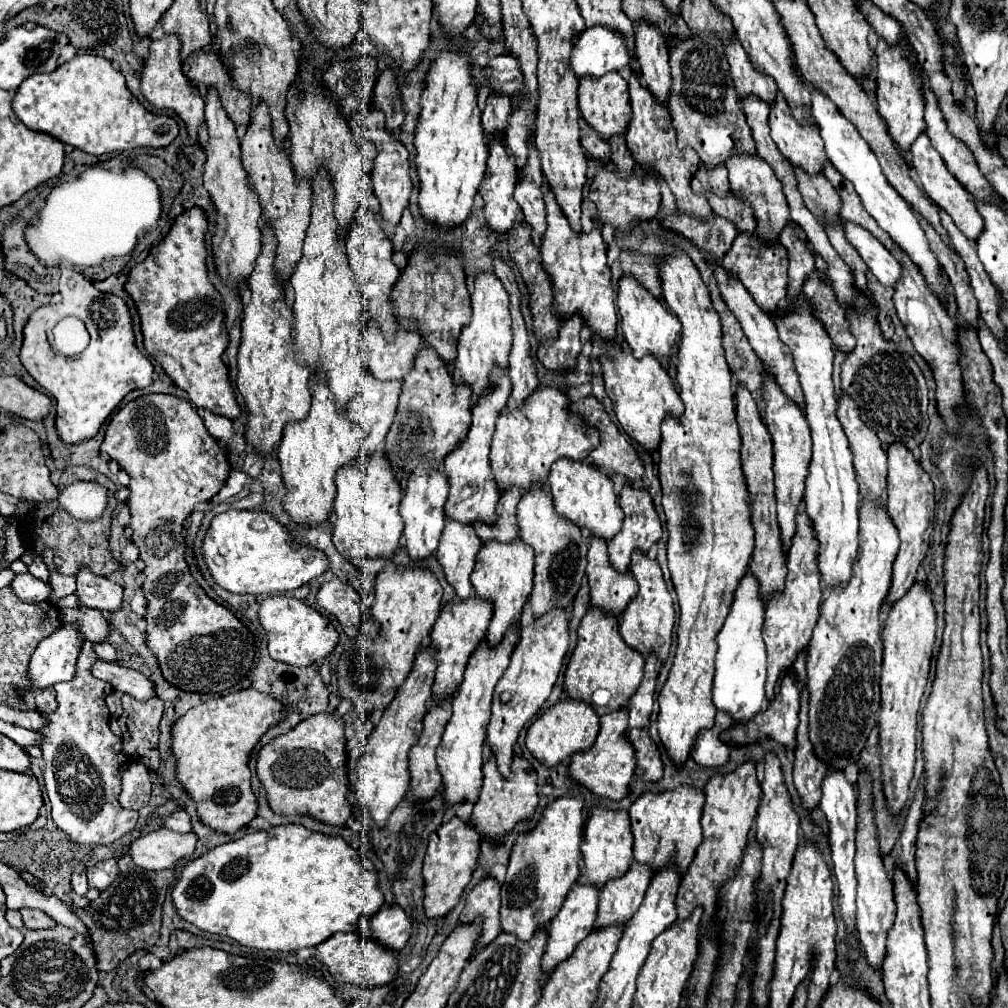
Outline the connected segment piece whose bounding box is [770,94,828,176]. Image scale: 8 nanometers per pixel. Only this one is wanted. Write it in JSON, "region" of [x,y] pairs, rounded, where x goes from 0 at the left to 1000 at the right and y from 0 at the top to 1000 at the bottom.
{"region":[[[772,93],[772,99],[764,105],[764,127],[766,139],[780,161],[796,167],[802,175],[815,173],[821,155],[813,131],[810,125],[794,125],[776,93]]]}

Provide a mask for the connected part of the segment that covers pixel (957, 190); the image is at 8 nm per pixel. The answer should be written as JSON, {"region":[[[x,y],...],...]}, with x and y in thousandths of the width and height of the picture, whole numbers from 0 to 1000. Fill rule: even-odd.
{"region":[[[913,133],[911,139],[905,143],[905,167],[907,167],[907,173],[915,185],[915,188],[919,190],[919,194],[931,204],[935,206],[944,218],[946,222],[954,228],[954,232],[962,238],[968,238],[976,226],[976,220],[974,220],[974,214],[972,210],[968,208],[968,202],[964,198],[964,194],[956,188],[956,185],[940,171],[935,155],[927,149],[927,145],[923,143],[923,137],[919,133]]]}

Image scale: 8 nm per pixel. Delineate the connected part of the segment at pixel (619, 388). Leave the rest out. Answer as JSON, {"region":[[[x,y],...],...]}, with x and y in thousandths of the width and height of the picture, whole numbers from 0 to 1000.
{"region":[[[621,341],[605,343],[603,351],[597,353],[595,359],[599,367],[601,389],[609,399],[609,409],[619,429],[627,437],[631,437],[641,448],[645,450],[651,448],[655,442],[655,421],[659,413],[675,413],[675,409],[679,409],[679,401],[673,389],[669,387],[663,369],[647,353],[639,353],[637,357],[631,357]]]}

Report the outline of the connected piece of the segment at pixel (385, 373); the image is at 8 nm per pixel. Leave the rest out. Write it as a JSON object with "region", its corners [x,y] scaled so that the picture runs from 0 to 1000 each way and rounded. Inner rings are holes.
{"region":[[[367,319],[361,327],[361,343],[357,353],[361,357],[361,365],[373,377],[401,377],[401,373],[409,367],[413,349],[421,343],[419,333],[415,329],[395,327],[391,339],[383,339],[377,325]]]}

